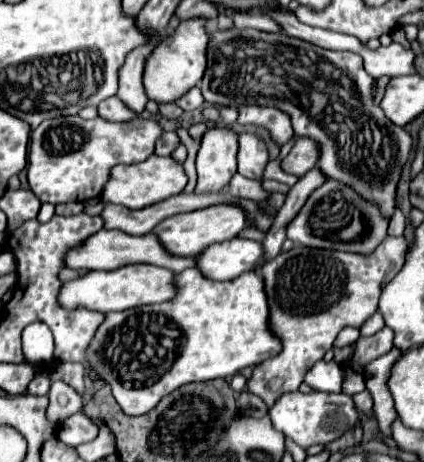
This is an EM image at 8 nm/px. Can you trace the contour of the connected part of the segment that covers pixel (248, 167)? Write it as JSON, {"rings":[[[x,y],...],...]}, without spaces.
{"rings":[[[245,132],[239,136],[239,174],[243,174],[245,178],[253,178],[253,180],[261,180],[263,170],[269,162],[269,152],[267,152],[267,144],[251,132]]]}

